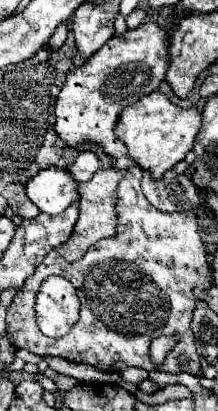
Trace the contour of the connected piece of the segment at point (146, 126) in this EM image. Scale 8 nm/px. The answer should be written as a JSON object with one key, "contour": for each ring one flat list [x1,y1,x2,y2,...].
{"contour":[[151,92,145,98,125,106,121,118,117,120,117,138,127,146,127,156,141,168,151,174,153,180,159,180,167,170,177,162,185,160,185,154,193,148,193,140,201,128,201,114,197,108,183,110,159,92]]}

